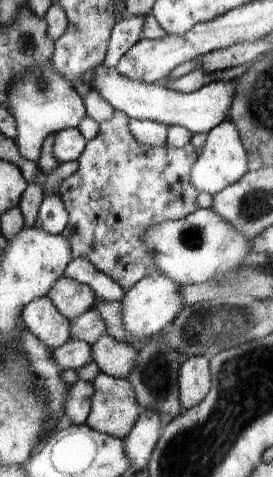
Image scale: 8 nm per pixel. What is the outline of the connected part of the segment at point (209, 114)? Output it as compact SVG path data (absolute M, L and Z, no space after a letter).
M104 63L94 68L91 87L100 94L116 110L124 112L128 119L150 120L164 124L187 128L193 136L208 133L212 128L221 124L230 113L230 106L234 102L236 88L232 80L227 82L212 82L202 86L196 92L183 94L182 92L166 89L158 83L134 82L118 74L116 67L108 68Z

